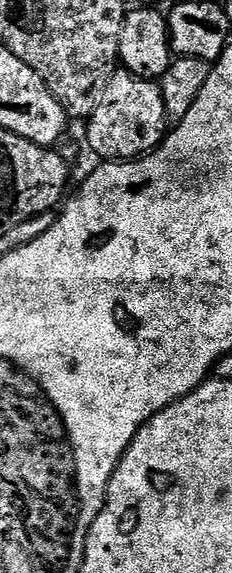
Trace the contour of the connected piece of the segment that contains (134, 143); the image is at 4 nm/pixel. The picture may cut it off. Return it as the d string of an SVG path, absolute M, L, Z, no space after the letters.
M124 70L118 71L103 92L103 102L99 102L93 115L88 117L89 148L95 155L101 156L97 158L105 162L132 162L161 145L167 135L165 119L167 113L160 83L147 80L144 76L134 76Z

